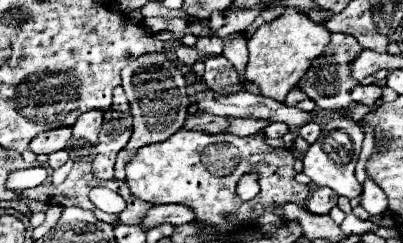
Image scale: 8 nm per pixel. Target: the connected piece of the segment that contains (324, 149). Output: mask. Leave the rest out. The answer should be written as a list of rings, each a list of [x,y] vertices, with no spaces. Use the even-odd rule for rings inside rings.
[[[340,116],[336,120],[332,120],[328,126],[324,126],[320,138],[308,148],[308,152],[304,154],[304,174],[316,184],[316,186],[328,186],[332,188],[338,196],[346,196],[346,198],[356,198],[362,192],[362,184],[356,180],[354,168],[362,150],[362,140],[364,134],[358,128],[358,124],[346,116]]]

